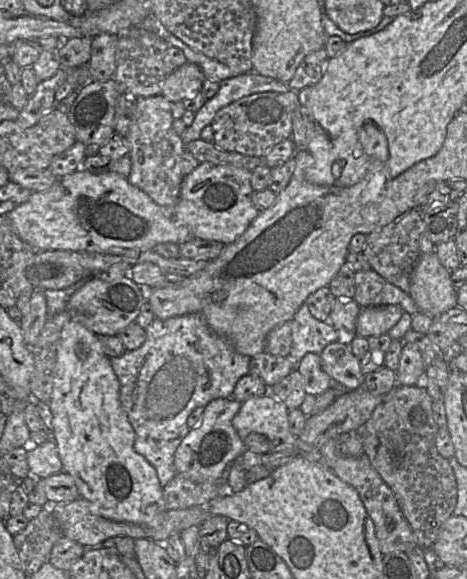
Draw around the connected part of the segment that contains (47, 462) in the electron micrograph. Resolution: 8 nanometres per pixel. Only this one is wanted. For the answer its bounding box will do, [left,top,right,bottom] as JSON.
[27,437,63,479]

